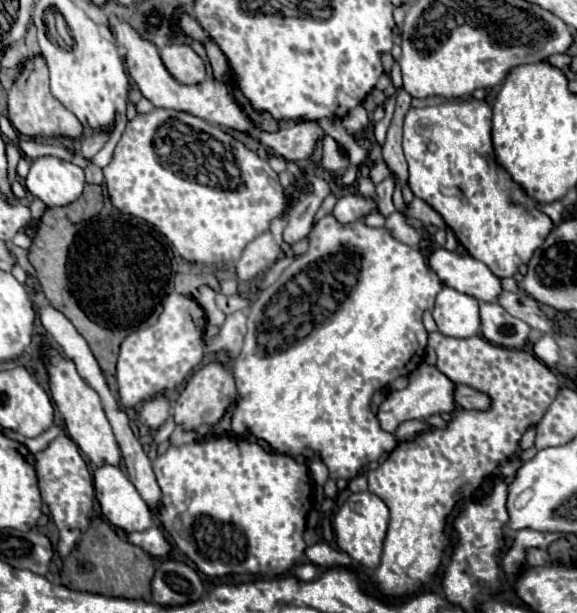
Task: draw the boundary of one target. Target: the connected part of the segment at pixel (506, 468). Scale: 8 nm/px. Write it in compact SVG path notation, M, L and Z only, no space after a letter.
M513 457L510 460L508 460L508 462L505 462L500 465L499 472L502 476L505 476L504 479L507 484L513 481L513 477L515 477L516 469L518 469L522 465L522 462L519 461L521 460L518 457Z

